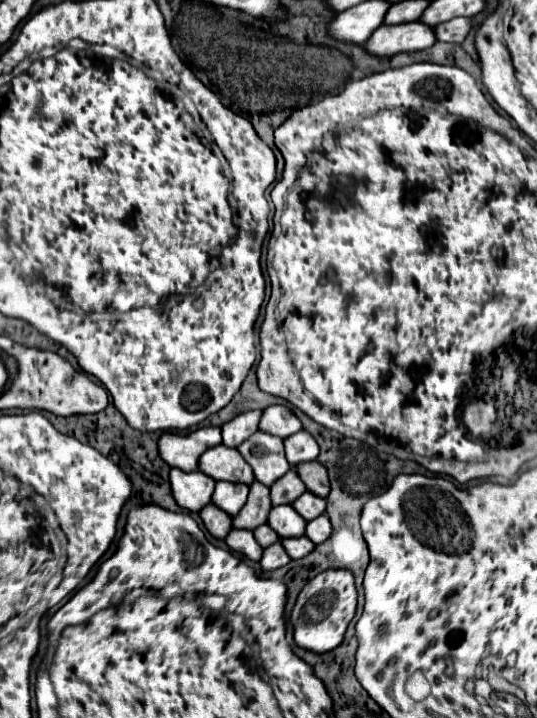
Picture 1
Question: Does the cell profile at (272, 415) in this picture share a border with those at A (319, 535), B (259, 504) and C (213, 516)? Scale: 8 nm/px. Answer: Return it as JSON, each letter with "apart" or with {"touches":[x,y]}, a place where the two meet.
{"A":"apart","B":"apart","C":"apart"}

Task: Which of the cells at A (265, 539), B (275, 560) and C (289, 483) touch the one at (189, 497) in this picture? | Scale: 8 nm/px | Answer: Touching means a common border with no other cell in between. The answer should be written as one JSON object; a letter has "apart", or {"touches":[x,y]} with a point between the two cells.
{"A":"apart","B":"apart","C":"apart"}

